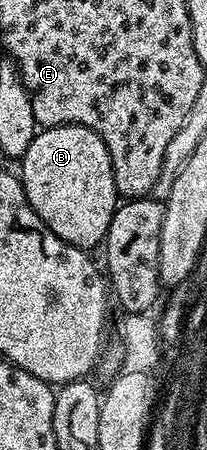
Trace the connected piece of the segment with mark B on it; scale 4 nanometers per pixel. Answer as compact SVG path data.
M69 123L65 127L49 127L40 130L29 145L29 149L21 160L21 182L27 194L27 204L45 221L61 241L74 247L80 247L85 252L90 252L104 242L107 230L113 221L113 213L121 202L119 190L115 188L113 165L109 157L109 149L105 149L105 141L93 129L79 127L76 123Z

